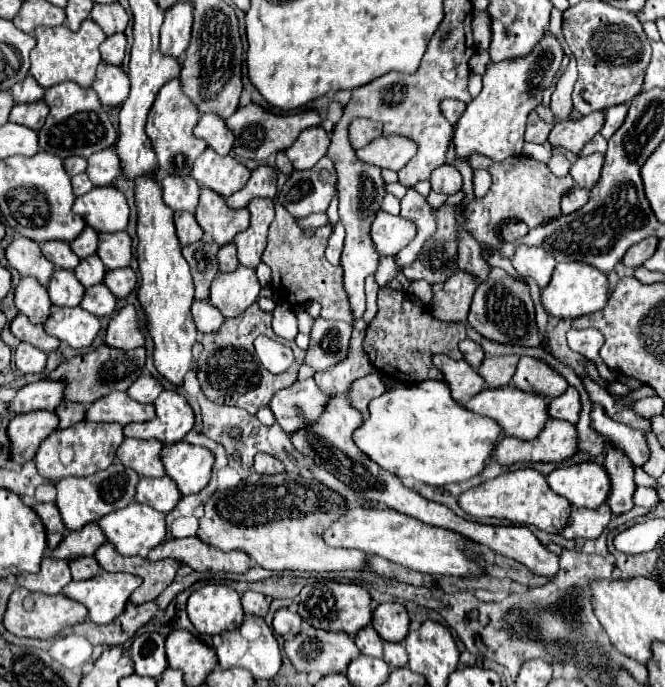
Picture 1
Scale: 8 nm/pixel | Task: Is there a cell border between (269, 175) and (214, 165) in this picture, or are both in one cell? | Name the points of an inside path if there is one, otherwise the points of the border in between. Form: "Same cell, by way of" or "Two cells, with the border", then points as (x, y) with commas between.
Two cells, with the border (226, 199), (230, 196), (233, 196), (236, 192), (239, 192), (246, 185), (246, 182), (248, 182), (248, 180), (250, 179), (251, 171)

